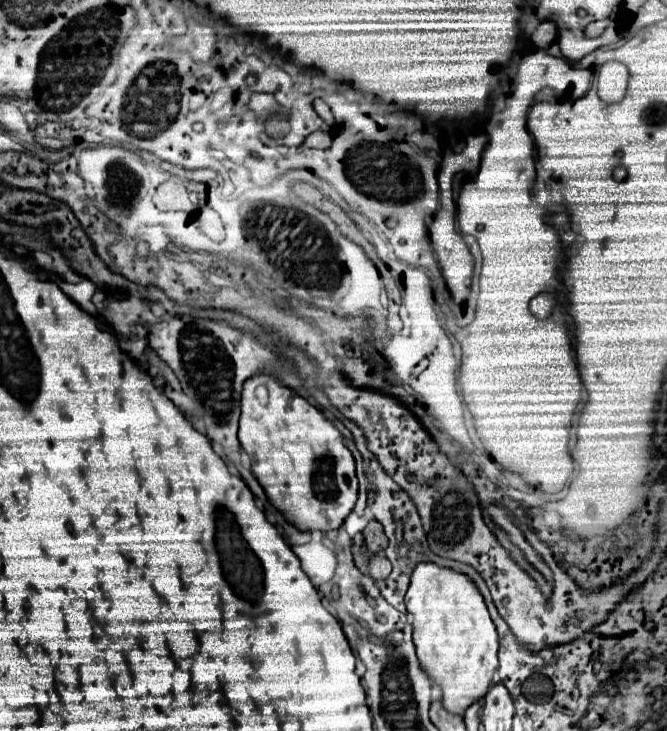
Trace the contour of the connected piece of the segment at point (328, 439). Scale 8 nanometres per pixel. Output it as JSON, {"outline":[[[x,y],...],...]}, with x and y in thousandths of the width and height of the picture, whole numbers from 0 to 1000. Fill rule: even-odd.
{"outline":[[[400,506],[385,509],[385,514],[376,514],[376,520],[367,520],[367,525],[364,525],[364,536],[361,536],[361,575],[358,575],[358,605],[361,605],[364,616],[373,621],[373,627],[376,627],[376,643],[379,643],[382,654],[388,657],[388,662],[397,668],[400,681],[406,684],[406,689],[409,689],[412,695],[418,695],[418,698],[430,706],[430,711],[433,711],[436,717],[442,717],[448,725],[481,725],[481,728],[505,725],[505,722],[514,717],[514,711],[520,709],[520,703],[526,700],[526,695],[532,692],[535,665],[538,665],[538,662],[535,662],[535,651],[532,651],[532,627],[529,627],[529,621],[523,618],[523,613],[517,610],[511,591],[502,585],[499,577],[493,577],[493,575],[487,572],[487,566],[484,566],[481,561],[475,561],[472,555],[466,555],[454,542],[448,542],[439,531],[427,528],[412,512],[406,512],[406,509],[400,509]],[[385,531],[397,531],[397,534],[400,534],[400,547],[388,547],[388,542],[382,539]]]}

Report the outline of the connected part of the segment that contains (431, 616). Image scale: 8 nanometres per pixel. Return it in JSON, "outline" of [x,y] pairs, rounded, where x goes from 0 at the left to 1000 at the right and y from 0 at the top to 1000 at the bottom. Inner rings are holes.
{"outline":[[[640,766],[628,769],[616,785],[607,829],[619,840],[619,878],[631,911],[661,938],[664,966],[694,977],[703,963],[730,949],[745,914],[748,873],[718,804],[700,785]]]}

